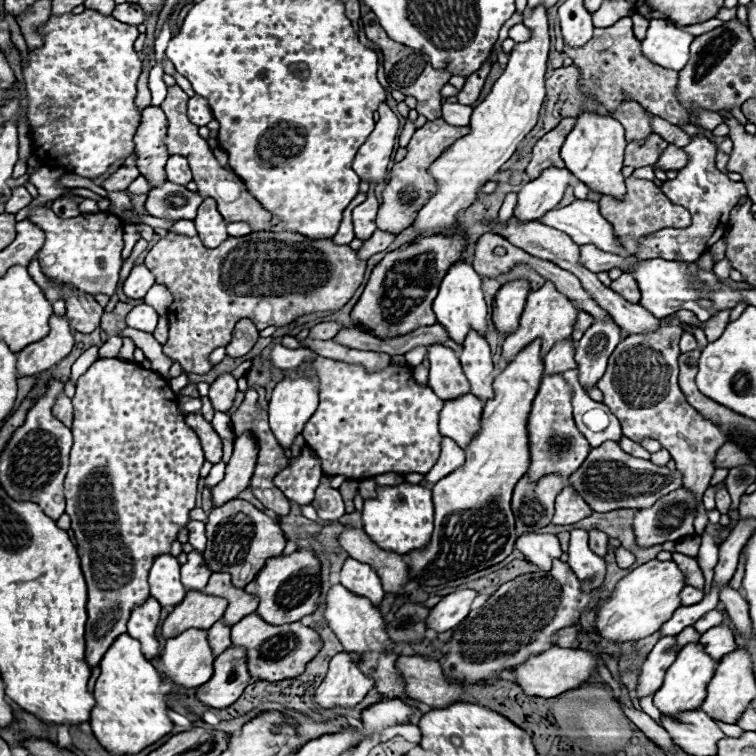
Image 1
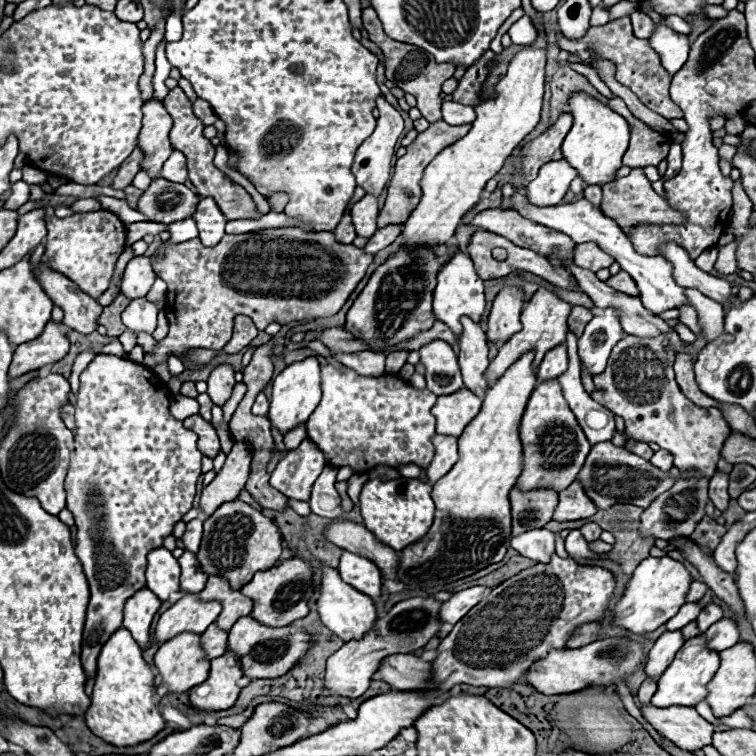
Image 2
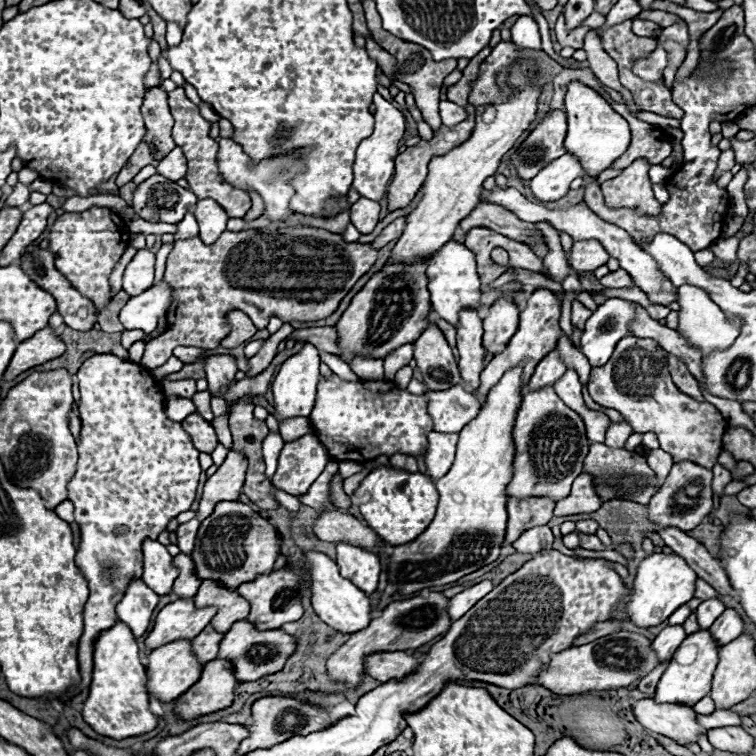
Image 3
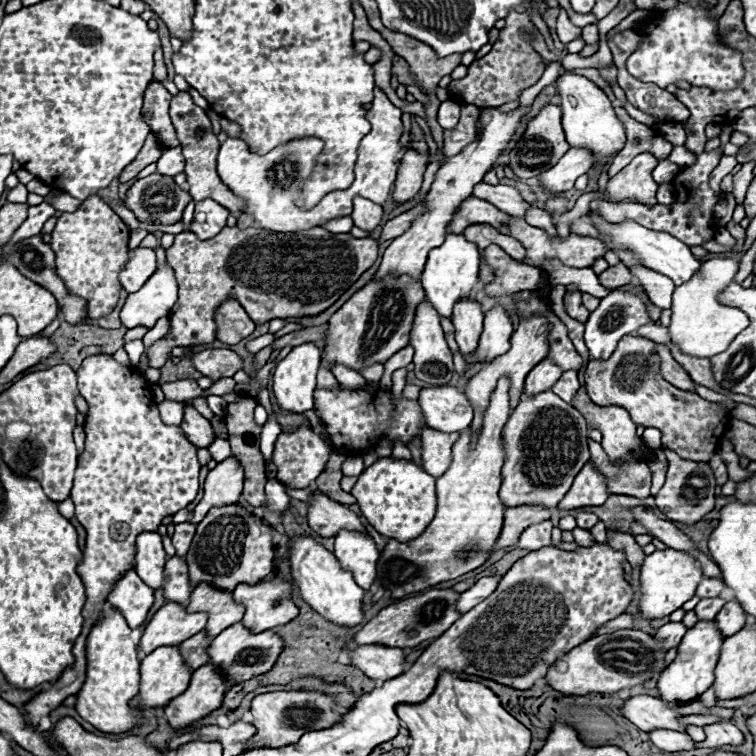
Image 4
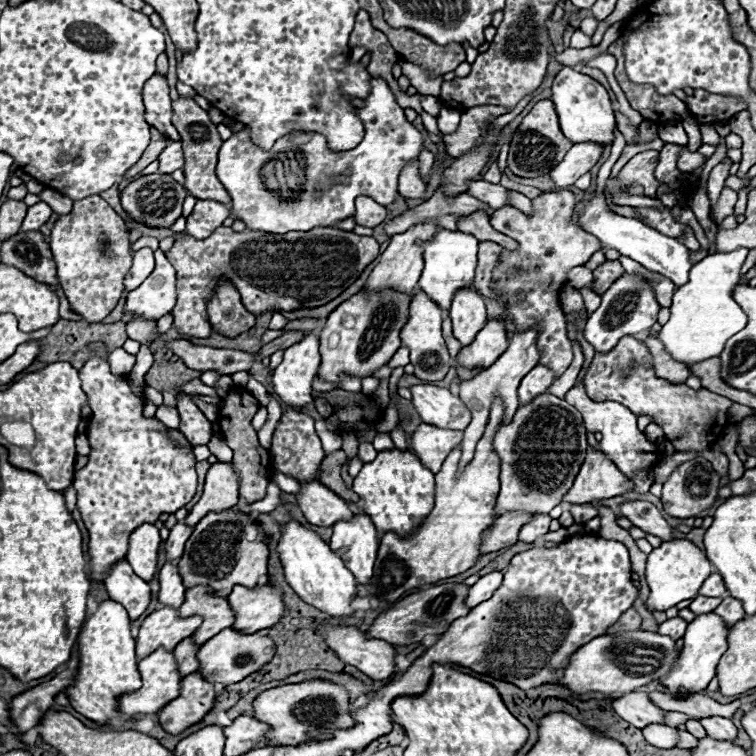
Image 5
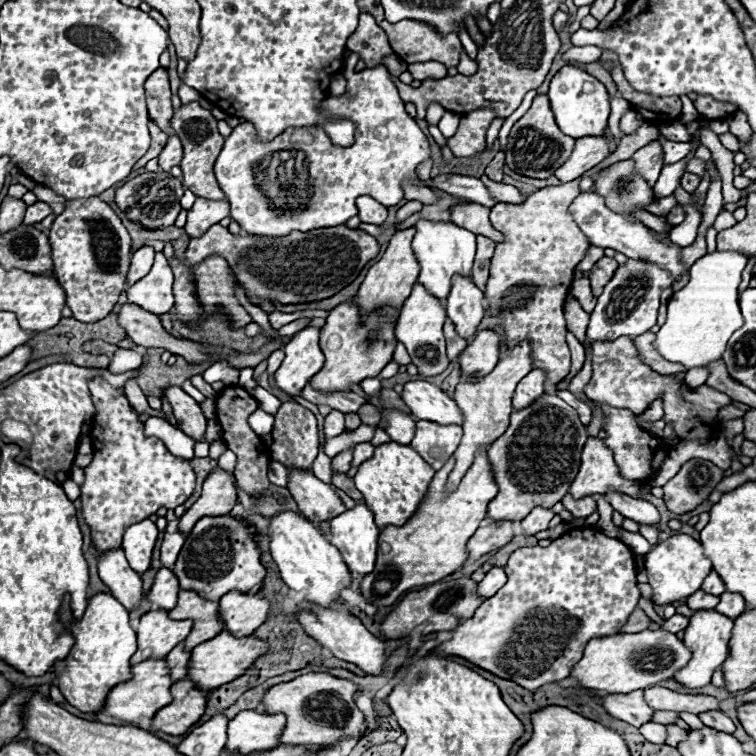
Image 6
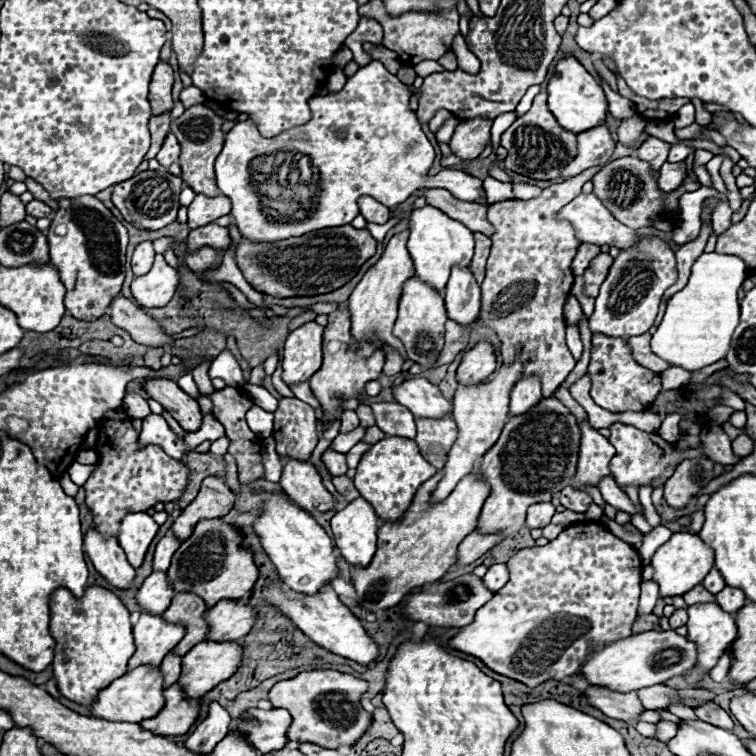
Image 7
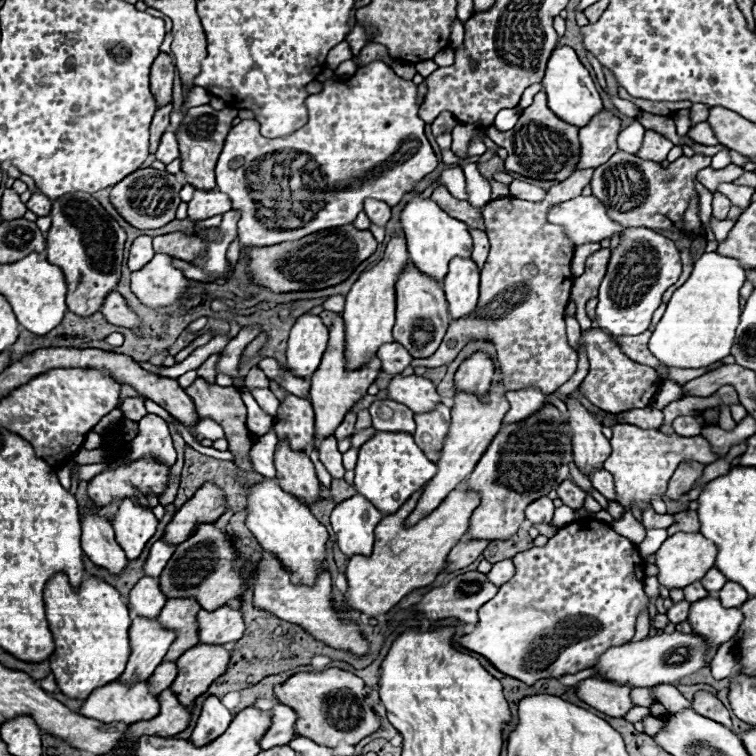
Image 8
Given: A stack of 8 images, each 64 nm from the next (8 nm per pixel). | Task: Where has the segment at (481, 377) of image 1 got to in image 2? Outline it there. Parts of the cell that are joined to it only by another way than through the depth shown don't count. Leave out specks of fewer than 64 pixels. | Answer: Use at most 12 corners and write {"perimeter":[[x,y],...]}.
{"perimeter":[[462,318],[458,360],[464,386],[478,398],[488,390],[484,328]]}

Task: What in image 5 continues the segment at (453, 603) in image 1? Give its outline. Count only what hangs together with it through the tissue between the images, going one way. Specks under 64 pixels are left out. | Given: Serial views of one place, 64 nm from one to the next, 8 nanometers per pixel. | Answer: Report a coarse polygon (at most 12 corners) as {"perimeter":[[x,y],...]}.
{"perimeter":[[502,572],[482,576],[470,588],[466,606],[474,608],[498,590]]}

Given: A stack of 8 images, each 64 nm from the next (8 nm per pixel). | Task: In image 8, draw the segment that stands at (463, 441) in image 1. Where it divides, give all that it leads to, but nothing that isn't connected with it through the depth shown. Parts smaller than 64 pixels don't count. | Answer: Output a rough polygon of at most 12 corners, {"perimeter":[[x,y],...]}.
{"perimeter":[[398,376],[388,398],[424,414],[442,402],[428,378]]}

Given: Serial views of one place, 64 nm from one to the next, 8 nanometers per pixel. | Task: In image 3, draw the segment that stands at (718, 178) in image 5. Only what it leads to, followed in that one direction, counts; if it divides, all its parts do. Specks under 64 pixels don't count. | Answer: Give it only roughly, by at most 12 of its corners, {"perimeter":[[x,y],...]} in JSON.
{"perimeter":[[722,150],[716,176],[730,170],[734,160],[734,150]]}

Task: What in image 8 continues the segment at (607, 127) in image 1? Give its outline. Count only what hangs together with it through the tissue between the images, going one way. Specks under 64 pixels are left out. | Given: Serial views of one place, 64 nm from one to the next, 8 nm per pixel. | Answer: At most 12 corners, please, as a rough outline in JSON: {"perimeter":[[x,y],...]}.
{"perimeter":[[558,46],[542,86],[548,108],[586,126],[602,106],[576,52]]}

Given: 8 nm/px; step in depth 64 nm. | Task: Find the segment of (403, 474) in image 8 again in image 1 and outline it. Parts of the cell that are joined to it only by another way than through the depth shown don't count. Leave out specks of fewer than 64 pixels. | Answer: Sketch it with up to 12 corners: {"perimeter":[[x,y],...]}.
{"perimeter":[[378,486],[364,500],[370,540],[396,554],[428,546],[432,492]]}

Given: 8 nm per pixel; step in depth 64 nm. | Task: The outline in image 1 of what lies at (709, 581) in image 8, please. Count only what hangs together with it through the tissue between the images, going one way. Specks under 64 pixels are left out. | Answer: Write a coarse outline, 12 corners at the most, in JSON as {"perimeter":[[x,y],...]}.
{"perimeter":[[692,586],[680,592],[680,606],[692,606],[700,602],[700,590]]}

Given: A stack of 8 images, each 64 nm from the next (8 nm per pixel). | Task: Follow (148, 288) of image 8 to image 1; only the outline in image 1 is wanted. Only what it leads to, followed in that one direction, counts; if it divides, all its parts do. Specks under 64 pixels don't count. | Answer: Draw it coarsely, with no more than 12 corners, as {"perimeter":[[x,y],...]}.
{"perimeter":[[148,304],[134,306],[126,324],[154,332],[158,314]]}

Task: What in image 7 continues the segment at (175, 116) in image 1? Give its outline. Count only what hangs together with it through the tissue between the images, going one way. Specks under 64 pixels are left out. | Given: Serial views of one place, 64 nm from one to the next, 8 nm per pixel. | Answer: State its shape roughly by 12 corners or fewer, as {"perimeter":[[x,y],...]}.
{"perimeter":[[202,104],[172,120],[182,180],[220,194],[214,178],[224,118]]}

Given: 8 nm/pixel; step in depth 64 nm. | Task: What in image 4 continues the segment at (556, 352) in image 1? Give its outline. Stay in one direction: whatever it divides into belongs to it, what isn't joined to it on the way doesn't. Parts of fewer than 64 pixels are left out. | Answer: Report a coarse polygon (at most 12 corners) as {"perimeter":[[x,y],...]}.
{"perimeter":[[544,358],[526,376],[524,394],[554,386],[562,370]]}

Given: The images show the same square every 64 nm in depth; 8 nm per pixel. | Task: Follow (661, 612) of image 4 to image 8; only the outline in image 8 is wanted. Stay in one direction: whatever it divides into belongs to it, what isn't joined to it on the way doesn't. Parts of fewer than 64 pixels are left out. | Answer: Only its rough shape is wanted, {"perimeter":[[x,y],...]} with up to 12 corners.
{"perimeter":[[676,532],[656,552],[666,590],[690,586],[718,548],[700,532]]}

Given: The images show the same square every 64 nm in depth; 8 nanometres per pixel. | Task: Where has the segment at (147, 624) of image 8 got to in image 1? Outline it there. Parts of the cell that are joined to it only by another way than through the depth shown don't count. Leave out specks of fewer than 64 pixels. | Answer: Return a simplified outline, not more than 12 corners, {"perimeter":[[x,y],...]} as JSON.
{"perimeter":[[190,590],[162,624],[174,638],[188,628],[208,630],[226,598]]}

